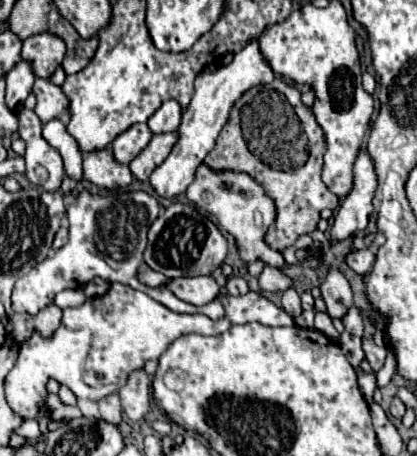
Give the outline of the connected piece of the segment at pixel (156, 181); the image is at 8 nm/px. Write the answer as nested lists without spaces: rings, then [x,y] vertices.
[[[252,39],[242,51],[234,53],[234,59],[228,65],[218,67],[212,73],[200,73],[194,82],[194,97],[188,105],[188,109],[182,115],[182,123],[178,127],[180,139],[174,145],[172,153],[166,157],[162,165],[154,169],[150,175],[150,185],[156,189],[162,197],[176,197],[186,191],[186,187],[194,181],[196,167],[204,161],[204,157],[214,149],[216,137],[220,135],[222,127],[226,125],[230,117],[230,109],[234,103],[252,87],[272,83],[274,73],[270,63],[266,63],[266,57],[262,55],[258,47],[258,39]]]

